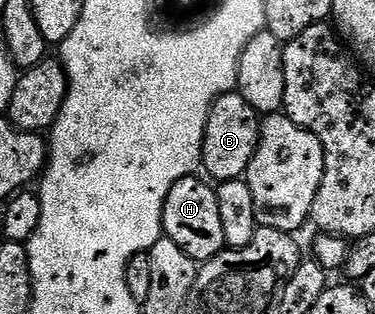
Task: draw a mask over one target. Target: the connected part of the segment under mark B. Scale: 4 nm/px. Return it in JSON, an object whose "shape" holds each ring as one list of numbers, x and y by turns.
{"shape":[[239,91,225,93,213,100,203,135,201,164,204,172,209,172,208,176,214,182,239,181,244,178,257,150,262,120,262,114,257,113,255,107,251,107,251,103,247,103]]}

